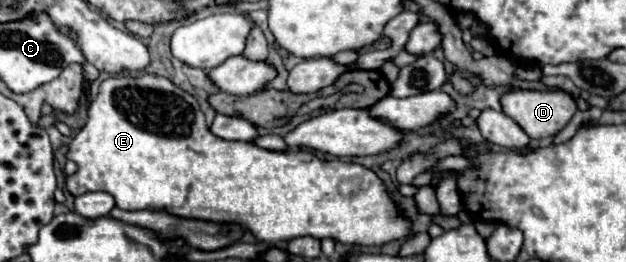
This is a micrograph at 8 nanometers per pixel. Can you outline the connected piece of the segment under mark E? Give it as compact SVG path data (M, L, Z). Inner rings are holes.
M156 74L106 78L88 108L86 124L68 144L66 158L78 164L78 170L66 178L66 188L72 196L108 192L122 210L156 208L198 220L236 220L268 244L312 236L320 240L332 238L342 244L380 246L410 234L410 222L398 214L382 180L372 170L340 160L322 162L308 150L268 152L256 144L222 140L206 126L196 98Z

